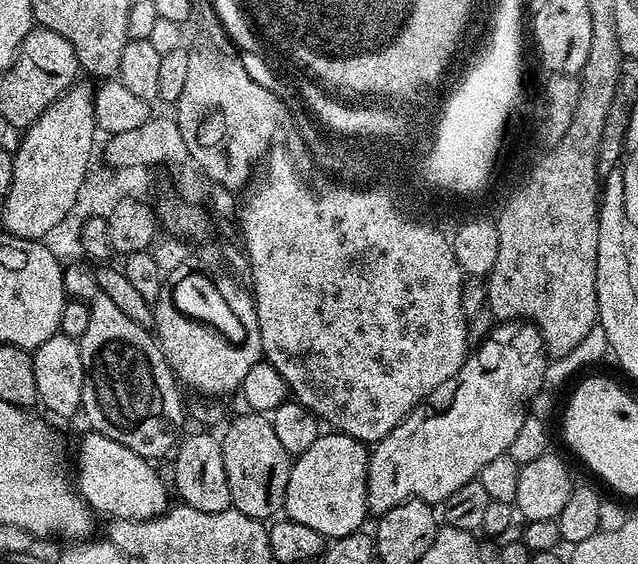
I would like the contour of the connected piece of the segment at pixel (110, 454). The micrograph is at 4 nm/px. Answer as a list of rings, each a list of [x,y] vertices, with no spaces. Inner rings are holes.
[[[87,431],[87,434],[79,441],[79,458],[75,461],[75,477],[73,476],[73,485],[77,490],[80,497],[87,502],[87,506],[91,508],[96,514],[104,513],[104,518],[107,519],[137,519],[138,521],[144,521],[145,519],[153,519],[166,513],[169,508],[169,502],[167,502],[167,489],[169,493],[169,485],[163,482],[163,477],[154,469],[152,462],[148,458],[137,455],[133,451],[129,451],[129,447],[121,447],[121,443],[117,443],[113,439],[109,439],[105,435],[96,433],[94,431]]]

